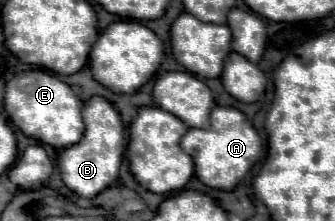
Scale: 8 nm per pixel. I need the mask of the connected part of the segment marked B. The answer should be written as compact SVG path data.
M98 95L86 101L82 115L86 123L86 133L82 141L62 149L58 157L58 167L60 167L62 181L68 189L78 193L80 197L94 197L102 189L118 181L118 169L124 153L124 125L118 111L112 107L112 103Z

